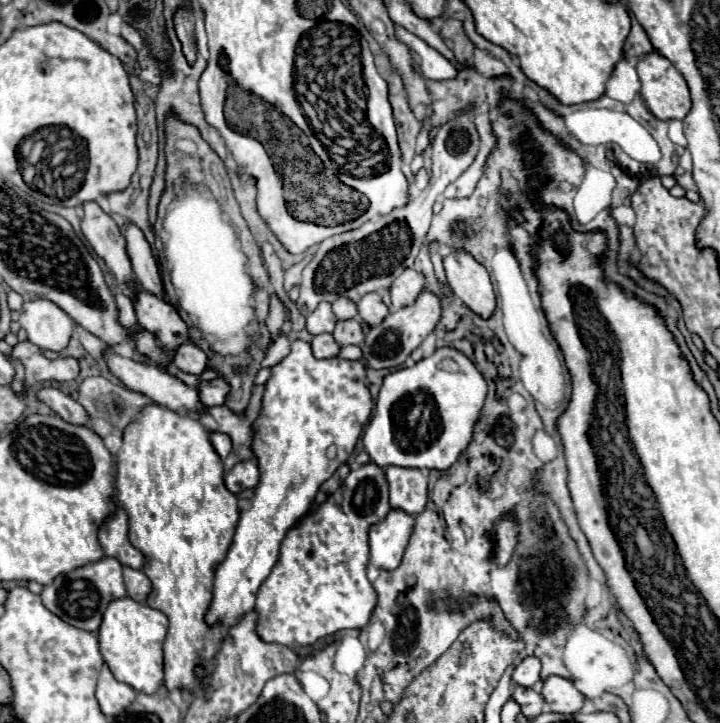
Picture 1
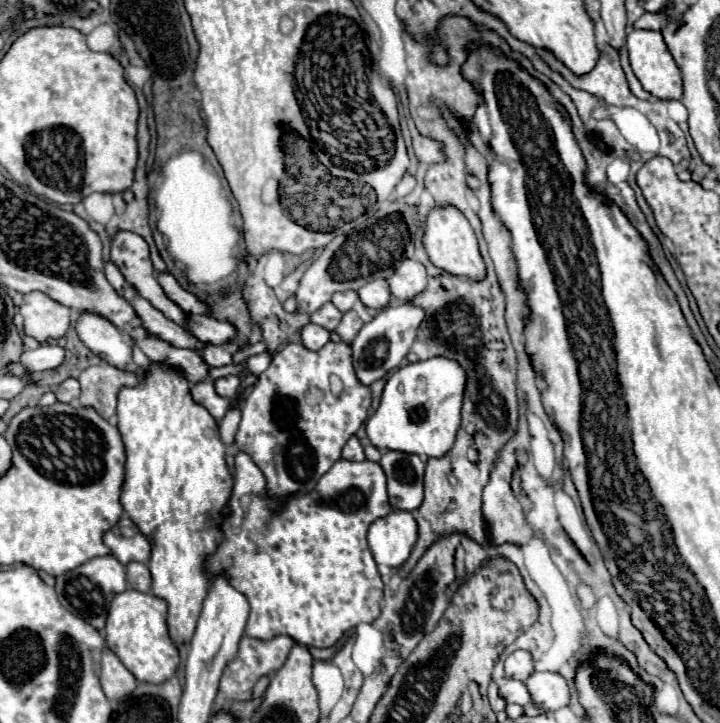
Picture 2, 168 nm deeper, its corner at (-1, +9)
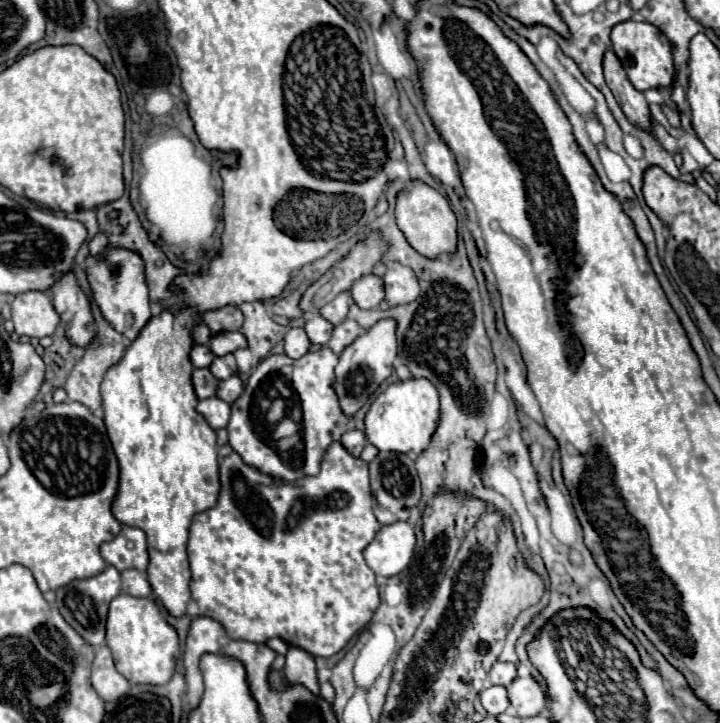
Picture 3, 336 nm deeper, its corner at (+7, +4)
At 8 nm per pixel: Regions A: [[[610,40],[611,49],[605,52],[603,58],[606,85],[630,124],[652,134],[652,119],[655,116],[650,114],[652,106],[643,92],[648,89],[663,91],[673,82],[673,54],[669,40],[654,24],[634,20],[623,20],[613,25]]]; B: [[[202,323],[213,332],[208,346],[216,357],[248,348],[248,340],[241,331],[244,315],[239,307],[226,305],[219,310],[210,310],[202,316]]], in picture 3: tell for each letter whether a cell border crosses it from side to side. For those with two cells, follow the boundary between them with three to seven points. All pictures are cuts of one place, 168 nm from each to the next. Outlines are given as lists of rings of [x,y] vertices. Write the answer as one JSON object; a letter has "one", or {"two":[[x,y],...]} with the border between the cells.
{"A":{"two":[[611,48],[625,71],[627,79],[642,93]]},"B":{"two":[[240,331],[219,331],[213,334]]}}

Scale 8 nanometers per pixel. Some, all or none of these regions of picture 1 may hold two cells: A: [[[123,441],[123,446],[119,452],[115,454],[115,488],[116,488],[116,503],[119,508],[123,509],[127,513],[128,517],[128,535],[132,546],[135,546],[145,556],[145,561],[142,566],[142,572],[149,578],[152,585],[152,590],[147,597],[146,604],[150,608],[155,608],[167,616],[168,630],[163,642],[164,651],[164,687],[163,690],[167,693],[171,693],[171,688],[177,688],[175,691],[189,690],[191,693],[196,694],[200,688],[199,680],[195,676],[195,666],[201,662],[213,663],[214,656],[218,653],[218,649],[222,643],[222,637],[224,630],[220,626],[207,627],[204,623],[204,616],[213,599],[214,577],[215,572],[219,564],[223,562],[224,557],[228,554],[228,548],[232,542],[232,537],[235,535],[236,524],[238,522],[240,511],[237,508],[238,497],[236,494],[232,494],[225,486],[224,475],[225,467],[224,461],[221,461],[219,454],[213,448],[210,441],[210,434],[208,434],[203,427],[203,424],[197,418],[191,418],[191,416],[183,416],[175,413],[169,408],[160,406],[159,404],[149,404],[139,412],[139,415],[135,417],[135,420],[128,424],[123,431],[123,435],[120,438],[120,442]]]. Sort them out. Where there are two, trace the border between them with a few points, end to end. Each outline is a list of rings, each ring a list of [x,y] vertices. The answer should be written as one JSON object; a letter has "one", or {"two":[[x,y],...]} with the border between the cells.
{"A":"one"}

